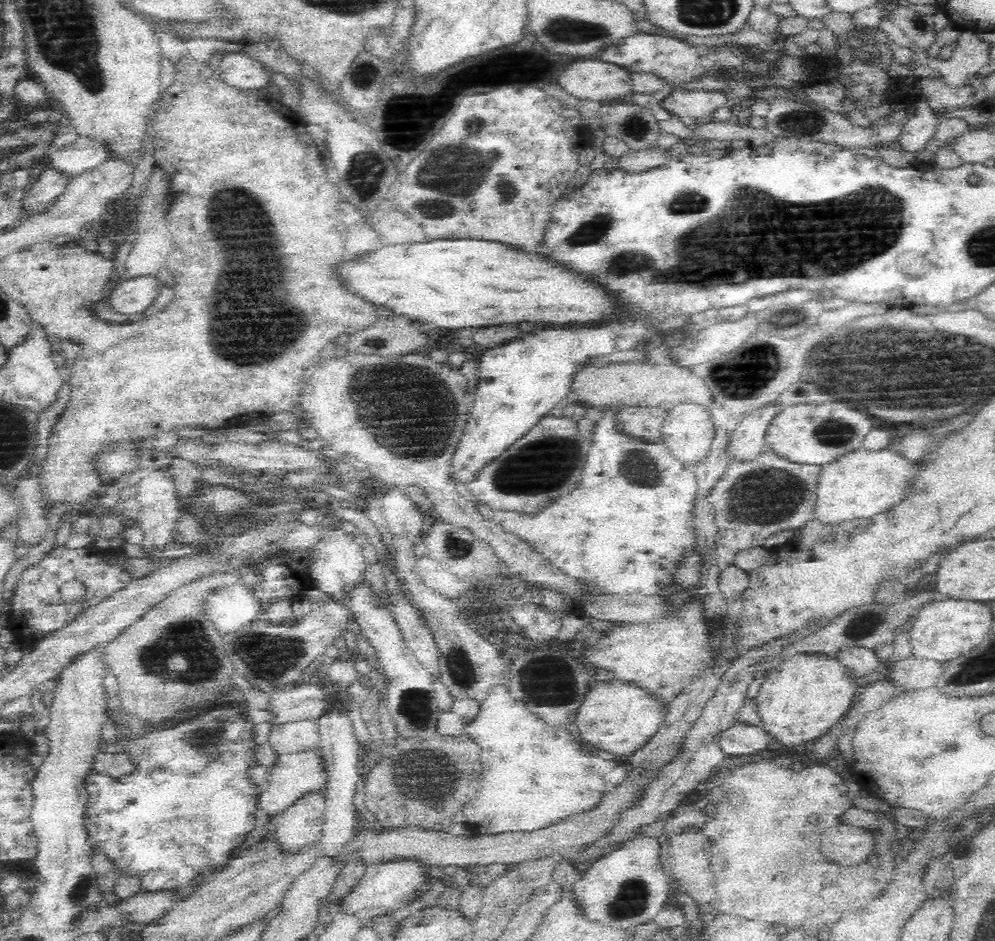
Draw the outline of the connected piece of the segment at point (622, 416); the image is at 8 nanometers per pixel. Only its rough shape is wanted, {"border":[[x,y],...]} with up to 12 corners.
{"border":[[662,408],[615,410],[620,434],[654,444],[660,440]]}

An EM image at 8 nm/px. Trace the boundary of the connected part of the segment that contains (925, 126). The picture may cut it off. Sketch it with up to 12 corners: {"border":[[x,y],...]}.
{"border":[[921,98],[897,144],[917,153],[933,137],[940,118]]}

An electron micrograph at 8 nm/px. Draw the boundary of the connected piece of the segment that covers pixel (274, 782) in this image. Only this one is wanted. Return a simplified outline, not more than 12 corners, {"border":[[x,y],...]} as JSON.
{"border":[[317,749],[278,755],[258,798],[272,820],[306,794],[326,794]]}

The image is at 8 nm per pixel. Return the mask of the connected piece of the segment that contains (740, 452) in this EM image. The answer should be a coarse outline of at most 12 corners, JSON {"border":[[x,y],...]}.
{"border":[[770,403],[743,418],[728,456],[748,462],[766,449],[765,430],[782,406]]}

